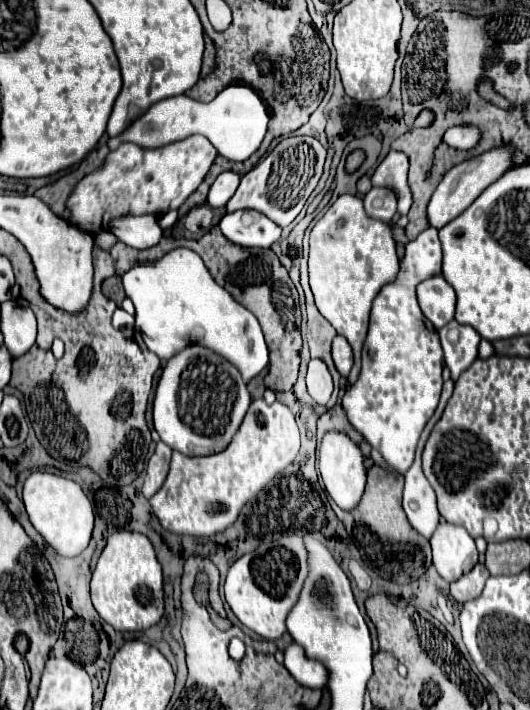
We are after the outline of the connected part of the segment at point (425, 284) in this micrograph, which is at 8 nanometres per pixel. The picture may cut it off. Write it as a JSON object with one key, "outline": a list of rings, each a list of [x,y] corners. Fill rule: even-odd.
{"outline":[[[435,275],[417,285],[417,303],[423,315],[439,329],[453,319],[455,291],[441,275]]]}

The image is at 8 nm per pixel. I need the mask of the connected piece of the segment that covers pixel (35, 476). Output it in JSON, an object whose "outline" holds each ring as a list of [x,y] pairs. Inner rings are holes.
{"outline":[[[31,473],[23,487],[23,503],[33,527],[57,553],[65,557],[75,557],[89,545],[94,528],[95,510],[79,483],[51,473]],[[67,485],[71,485],[69,491],[65,491]]]}

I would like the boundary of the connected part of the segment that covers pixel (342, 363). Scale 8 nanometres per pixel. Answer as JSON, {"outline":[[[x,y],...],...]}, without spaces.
{"outline":[[[337,335],[333,339],[333,361],[335,361],[337,371],[343,377],[347,377],[353,367],[353,351],[351,351],[351,345],[347,343],[347,339],[341,335]]]}

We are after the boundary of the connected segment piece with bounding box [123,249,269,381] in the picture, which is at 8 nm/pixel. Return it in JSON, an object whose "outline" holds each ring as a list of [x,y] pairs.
{"outline":[[[175,249],[151,263],[137,263],[123,273],[123,287],[135,305],[135,329],[141,331],[149,351],[167,361],[191,343],[205,343],[239,367],[245,381],[259,375],[267,363],[267,345],[257,317],[223,291],[207,271],[203,259],[191,249]]]}

